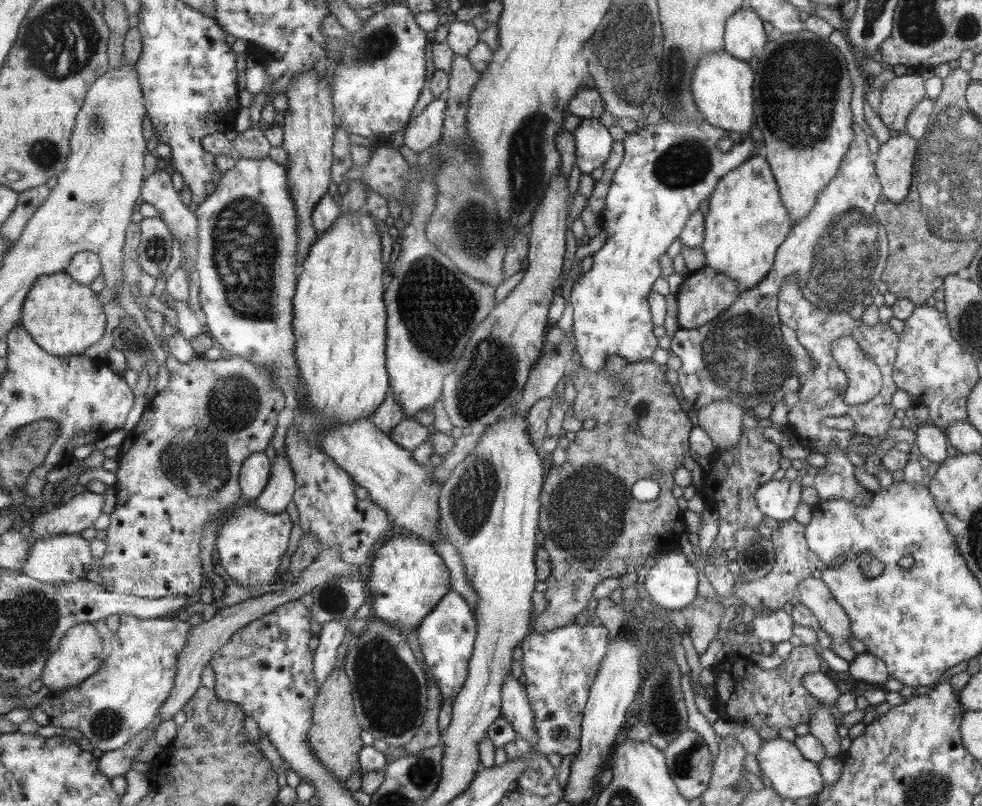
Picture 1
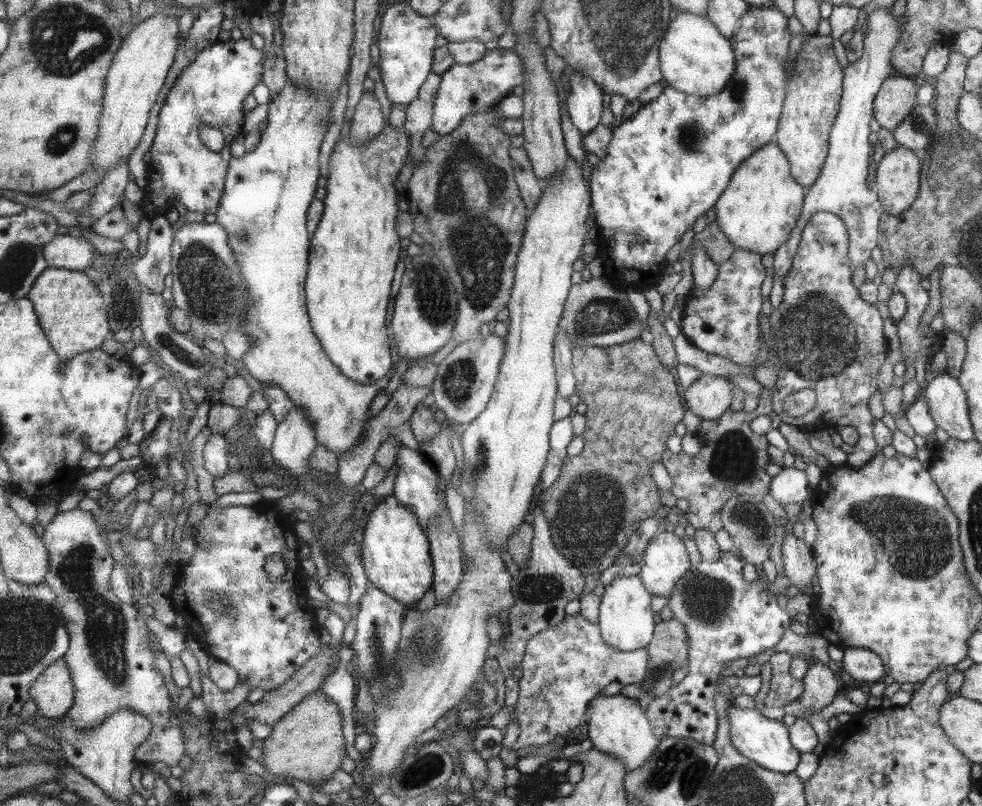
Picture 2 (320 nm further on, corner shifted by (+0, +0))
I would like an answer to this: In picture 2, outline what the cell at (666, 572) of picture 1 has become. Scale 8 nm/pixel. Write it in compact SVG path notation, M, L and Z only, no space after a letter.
M655 532L643 549L642 565L639 569L644 587L655 596L669 598L677 580L689 568L687 552L677 535L671 532Z

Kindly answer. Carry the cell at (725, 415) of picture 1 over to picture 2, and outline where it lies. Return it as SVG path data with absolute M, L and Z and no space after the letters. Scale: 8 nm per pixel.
M701 373L701 378L684 390L683 399L700 420L713 420L730 408L731 383L725 377Z

